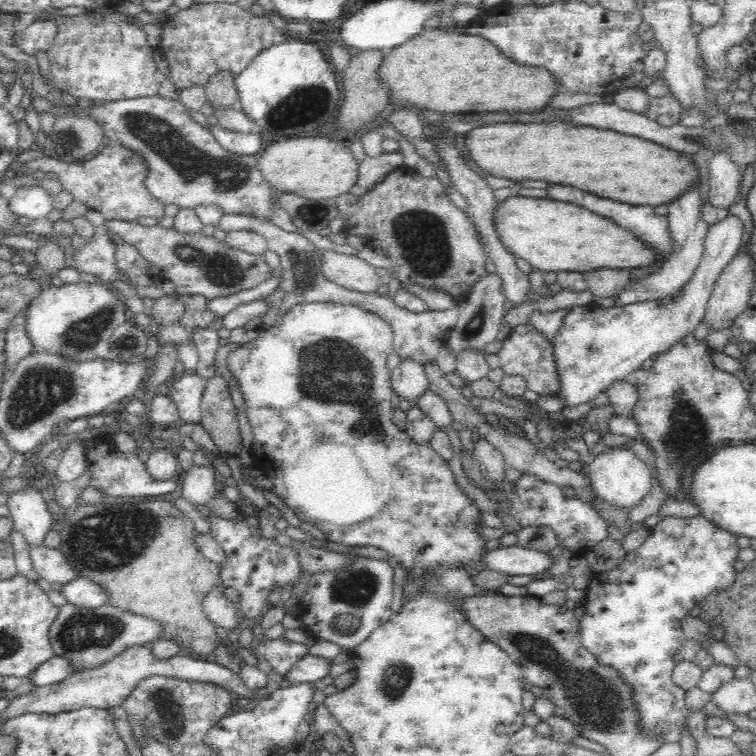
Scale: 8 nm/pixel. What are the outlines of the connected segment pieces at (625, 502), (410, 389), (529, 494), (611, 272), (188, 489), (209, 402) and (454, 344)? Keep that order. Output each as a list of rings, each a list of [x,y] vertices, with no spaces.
[[[610,446],[604,452],[600,452],[589,464],[588,476],[601,498],[627,508],[642,496],[646,496],[652,489],[648,466],[636,452],[626,446],[618,448]]]
[[[400,357],[398,365],[391,370],[391,383],[393,390],[399,396],[408,400],[416,399],[429,386],[423,364],[415,358],[410,357]]]
[[[523,475],[516,482],[516,490],[510,497],[510,520],[518,522],[523,527],[549,526],[558,533],[558,540],[568,549],[584,552],[588,547],[602,542],[609,537],[610,526],[600,519],[592,508],[586,506],[578,498],[565,498],[561,489],[553,483],[538,478]]]
[[[603,268],[586,271],[584,278],[588,290],[595,298],[615,298],[631,277],[631,270],[619,268]]]
[[[216,462],[212,464],[194,464],[184,473],[183,498],[193,505],[208,504],[212,496],[216,496],[216,481],[220,479],[216,470]]]
[[[222,373],[207,379],[201,411],[201,425],[212,435],[213,442],[229,454],[238,451],[242,444],[238,407]]]
[[[498,271],[487,272],[472,285],[467,294],[468,298],[455,304],[457,319],[448,340],[450,347],[454,349],[454,353],[457,354],[461,348],[468,345],[484,350],[486,344],[496,340],[498,327],[505,316],[504,302],[506,302],[506,295],[502,286],[504,286],[502,274]]]

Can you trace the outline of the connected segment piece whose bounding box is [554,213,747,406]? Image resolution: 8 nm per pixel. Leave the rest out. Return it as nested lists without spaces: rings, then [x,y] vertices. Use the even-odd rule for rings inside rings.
[[[726,214],[708,226],[700,264],[684,294],[672,305],[658,308],[653,302],[601,307],[588,303],[574,306],[554,338],[554,350],[563,389],[555,394],[568,406],[580,405],[595,398],[613,382],[640,368],[644,360],[668,348],[705,316],[713,286],[720,271],[747,239],[742,218]]]

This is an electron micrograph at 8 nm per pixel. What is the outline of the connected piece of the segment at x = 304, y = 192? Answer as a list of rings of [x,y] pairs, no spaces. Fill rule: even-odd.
[[[286,136],[272,142],[257,155],[257,165],[264,179],[272,188],[283,192],[295,192],[310,200],[338,198],[356,186],[360,169],[350,147],[322,136]]]

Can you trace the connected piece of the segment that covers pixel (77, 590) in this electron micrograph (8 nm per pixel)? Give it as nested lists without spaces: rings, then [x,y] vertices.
[[[78,578],[64,586],[62,594],[66,596],[68,603],[86,608],[110,605],[111,600],[106,588],[88,578]]]

